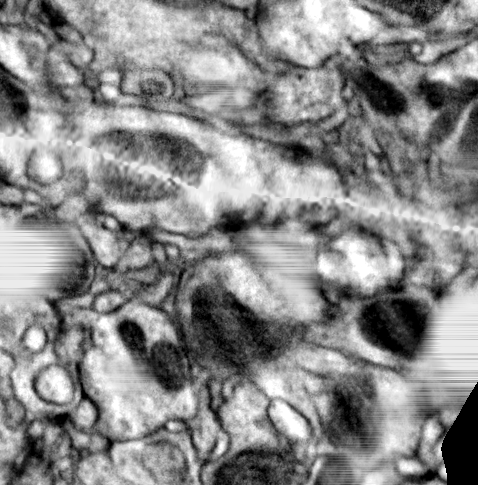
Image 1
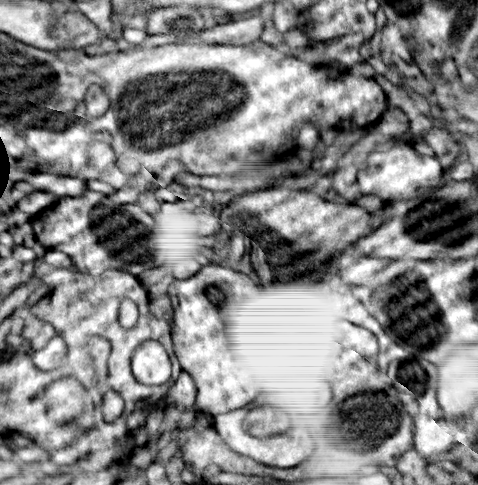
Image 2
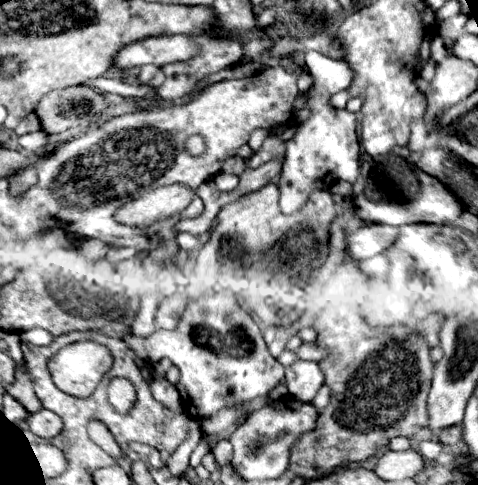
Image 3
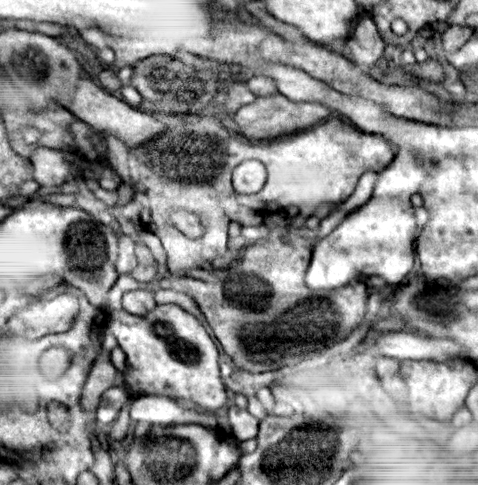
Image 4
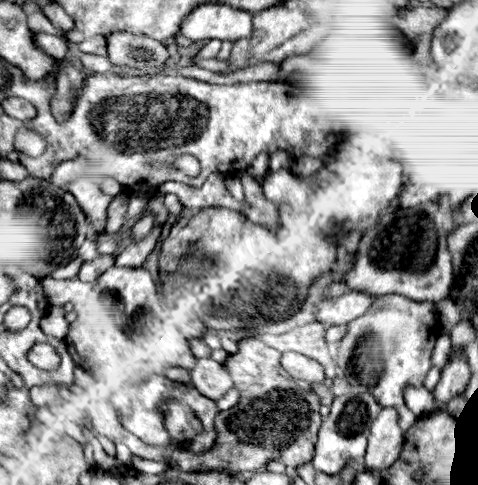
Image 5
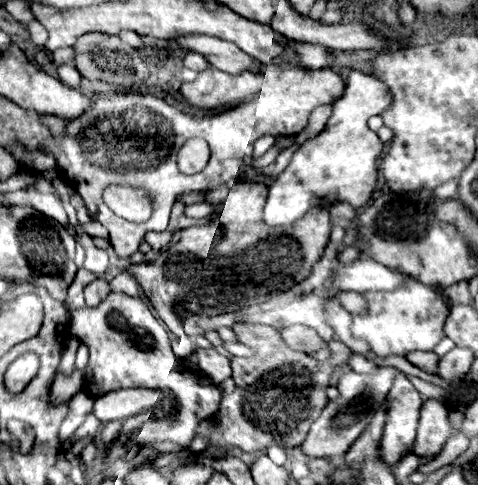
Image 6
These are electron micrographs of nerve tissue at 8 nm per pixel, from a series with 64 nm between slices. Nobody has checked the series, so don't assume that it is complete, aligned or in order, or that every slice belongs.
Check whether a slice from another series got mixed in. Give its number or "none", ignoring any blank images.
none

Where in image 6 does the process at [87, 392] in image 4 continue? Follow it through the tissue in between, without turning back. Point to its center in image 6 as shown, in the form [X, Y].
[62, 390]

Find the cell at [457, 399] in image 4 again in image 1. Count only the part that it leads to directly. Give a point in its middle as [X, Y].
[374, 416]

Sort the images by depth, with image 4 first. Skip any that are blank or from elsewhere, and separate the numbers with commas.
4, 6, 3, 5, 1, 2

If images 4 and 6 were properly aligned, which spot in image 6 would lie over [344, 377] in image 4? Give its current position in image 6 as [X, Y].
[319, 315]

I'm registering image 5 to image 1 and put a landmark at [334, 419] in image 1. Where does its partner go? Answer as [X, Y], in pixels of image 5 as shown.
[349, 362]

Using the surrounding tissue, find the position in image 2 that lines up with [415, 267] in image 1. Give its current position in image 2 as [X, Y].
[453, 164]

